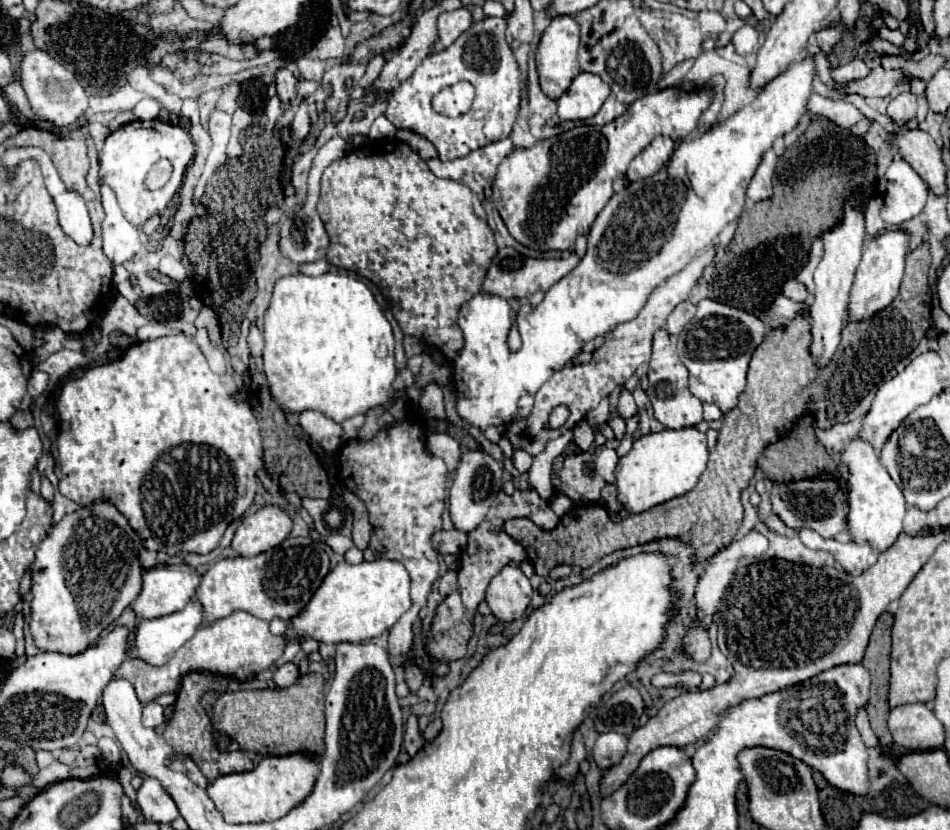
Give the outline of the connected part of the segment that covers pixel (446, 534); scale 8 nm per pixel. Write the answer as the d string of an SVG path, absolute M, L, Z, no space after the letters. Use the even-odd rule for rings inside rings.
M453 528L453 530L437 530L431 538L433 548L443 554L459 554L467 544L467 534Z

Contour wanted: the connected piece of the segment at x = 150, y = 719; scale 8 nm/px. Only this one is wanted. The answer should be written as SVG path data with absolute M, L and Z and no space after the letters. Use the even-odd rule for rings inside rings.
M157 702L145 704L145 706L143 706L143 726L147 726L147 728L157 728L157 726L161 726L161 724L165 722L163 710L165 710L165 708L163 708L161 704L157 704Z

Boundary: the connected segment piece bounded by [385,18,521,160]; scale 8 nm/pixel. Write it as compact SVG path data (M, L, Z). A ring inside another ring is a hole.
M485 18L475 22L449 48L427 56L423 64L413 72L413 76L389 94L385 110L387 120L395 128L405 128L425 136L437 148L441 160L455 160L467 156L475 148L507 138L519 112L521 82L519 66L511 48L495 48L499 40L505 40L505 24L505 18ZM461 80L467 80L475 86L475 100L471 110L459 118L447 118L433 112L433 94Z

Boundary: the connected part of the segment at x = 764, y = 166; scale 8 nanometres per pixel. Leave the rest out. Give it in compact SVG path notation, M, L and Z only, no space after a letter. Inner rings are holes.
M767 150L767 154L763 154L763 162L759 164L749 188L747 188L747 196L755 202L759 200L765 200L773 194L773 188L771 188L771 176L773 176L773 170L777 166L777 154L773 150Z

